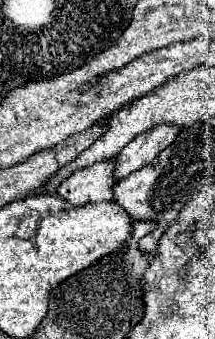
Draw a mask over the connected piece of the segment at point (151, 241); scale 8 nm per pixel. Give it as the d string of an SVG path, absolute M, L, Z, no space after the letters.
M161 227L156 228L147 236L141 238L138 242L138 247L142 252L153 253L157 249L159 239L161 238L164 229Z

